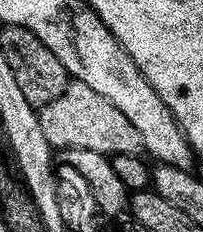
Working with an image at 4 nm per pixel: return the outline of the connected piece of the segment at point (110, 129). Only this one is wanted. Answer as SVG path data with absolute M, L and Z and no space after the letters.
M78 82L68 83L67 89L53 102L38 109L38 113L41 128L47 128L51 136L55 136L55 124L67 124L67 128L71 128L71 140L79 140L79 144L87 144L85 150L93 150L108 158L117 154L136 154L143 147L137 126L133 126L109 98L101 98L97 90L89 90L89 86Z

